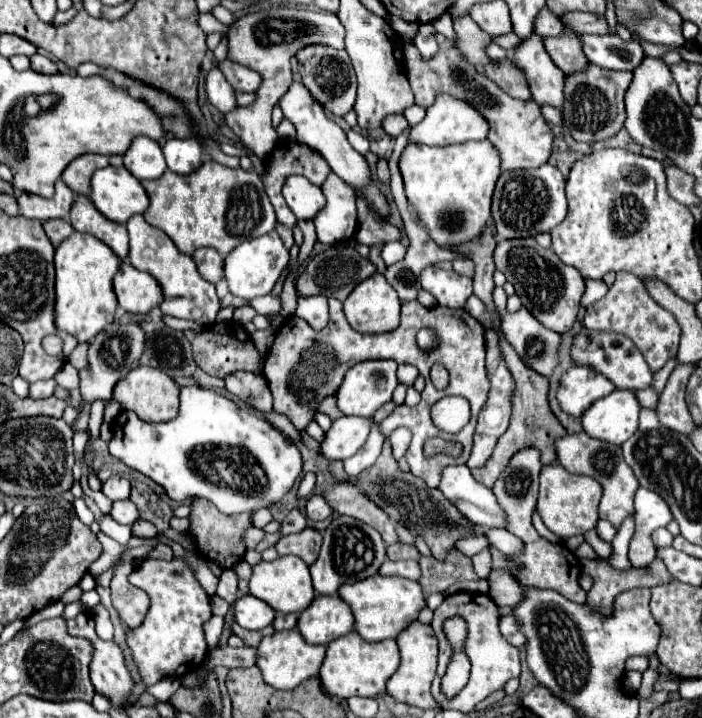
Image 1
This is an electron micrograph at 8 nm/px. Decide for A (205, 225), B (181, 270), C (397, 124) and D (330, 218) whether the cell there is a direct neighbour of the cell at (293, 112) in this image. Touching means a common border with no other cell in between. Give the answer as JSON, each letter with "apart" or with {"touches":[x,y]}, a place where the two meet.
{"A":"apart","B":"apart","C":"apart","D":{"touches":[345,181]}}

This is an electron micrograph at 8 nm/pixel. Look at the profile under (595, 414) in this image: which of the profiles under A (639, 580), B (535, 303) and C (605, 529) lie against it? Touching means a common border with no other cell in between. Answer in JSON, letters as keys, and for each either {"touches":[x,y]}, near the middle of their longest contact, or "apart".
{"A":"apart","B":"apart","C":"apart"}

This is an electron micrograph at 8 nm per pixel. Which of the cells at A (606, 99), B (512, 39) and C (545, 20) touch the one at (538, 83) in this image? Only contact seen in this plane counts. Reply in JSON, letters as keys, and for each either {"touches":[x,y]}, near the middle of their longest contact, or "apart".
{"A":{"touches":[563,91]},"B":{"touches":[514,47]},"C":{"touches":[538,33]}}

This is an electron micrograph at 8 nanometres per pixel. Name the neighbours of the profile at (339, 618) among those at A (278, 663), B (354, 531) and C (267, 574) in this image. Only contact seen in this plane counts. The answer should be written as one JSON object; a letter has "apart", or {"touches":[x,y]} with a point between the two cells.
{"A":{"touches":[307,641]},"B":{"touches":[328,595]},"C":{"touches":[308,606]}}

